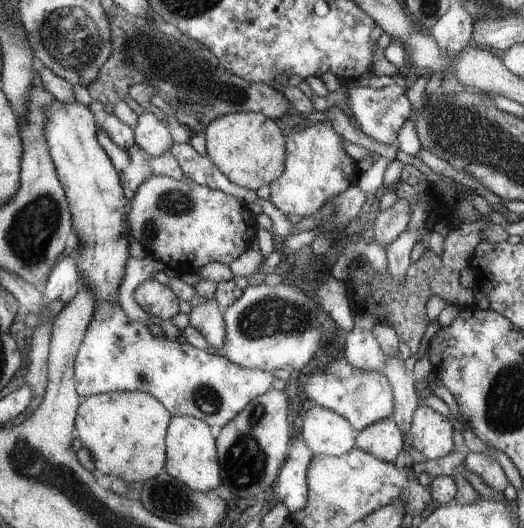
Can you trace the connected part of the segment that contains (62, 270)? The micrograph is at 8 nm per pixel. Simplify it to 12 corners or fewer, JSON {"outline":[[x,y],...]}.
{"outline":[[66,255],[47,275],[47,300],[67,305],[82,282],[75,259]]}

